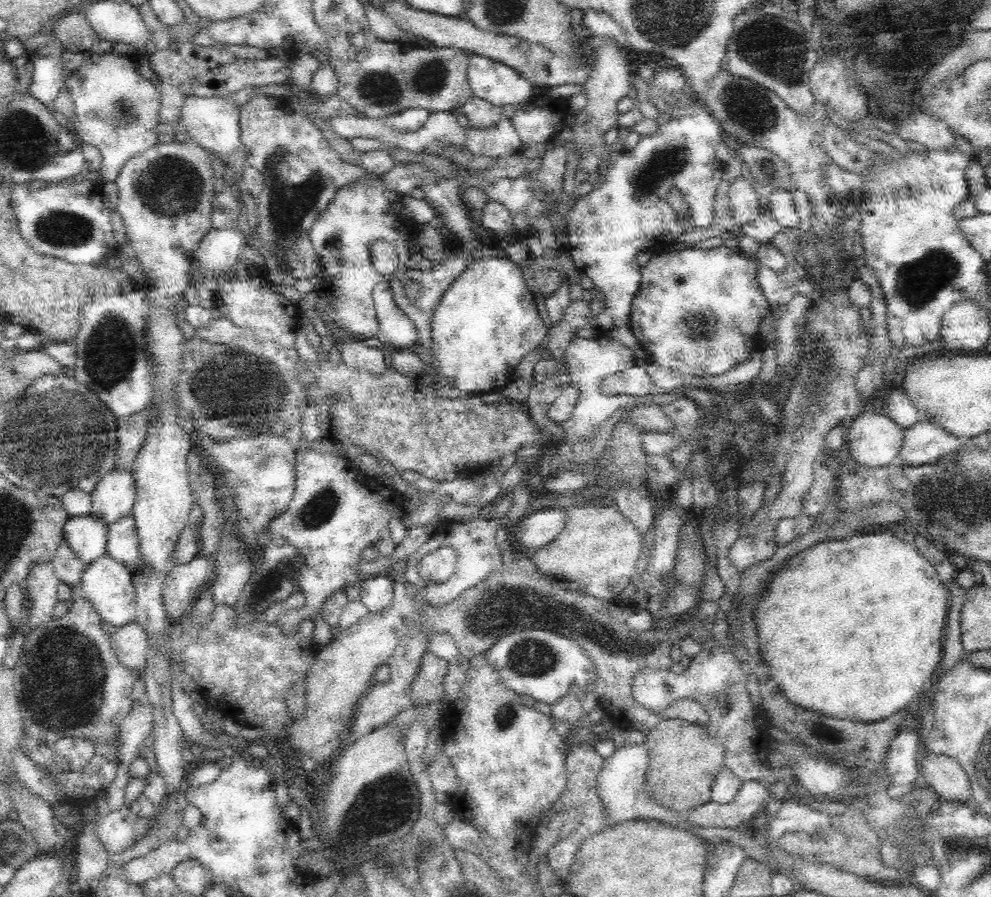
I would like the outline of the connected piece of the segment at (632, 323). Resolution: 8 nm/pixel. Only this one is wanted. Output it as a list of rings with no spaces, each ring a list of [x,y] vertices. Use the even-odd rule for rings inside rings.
[[[720,246],[710,249],[696,250],[682,250],[682,252],[663,251],[654,254],[645,266],[641,266],[641,286],[638,294],[632,301],[632,308],[628,320],[628,326],[634,333],[634,337],[640,343],[640,347],[647,354],[647,360],[650,363],[657,363],[662,368],[668,368],[675,372],[680,372],[684,375],[691,375],[693,377],[710,377],[720,376],[722,372],[739,366],[742,362],[746,362],[748,357],[752,356],[754,352],[760,351],[759,348],[759,330],[762,318],[772,311],[770,303],[766,301],[766,295],[760,288],[758,283],[758,266],[759,260],[756,258],[746,257],[741,251],[728,250],[726,246]]]

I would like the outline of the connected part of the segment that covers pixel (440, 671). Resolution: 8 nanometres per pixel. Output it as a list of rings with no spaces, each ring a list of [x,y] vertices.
[[[427,652],[410,688],[412,702],[416,705],[439,701],[443,696],[442,682],[447,672],[448,662]]]

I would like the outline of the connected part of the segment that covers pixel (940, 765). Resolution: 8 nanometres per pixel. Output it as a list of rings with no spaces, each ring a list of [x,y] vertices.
[[[922,748],[920,777],[930,784],[943,802],[967,803],[972,787],[962,765],[951,756],[938,755]]]

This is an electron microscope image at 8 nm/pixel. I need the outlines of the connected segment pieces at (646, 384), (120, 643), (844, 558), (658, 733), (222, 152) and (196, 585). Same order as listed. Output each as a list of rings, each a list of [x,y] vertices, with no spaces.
[[[634,364],[627,370],[608,374],[602,380],[602,392],[612,395],[648,396],[656,393],[655,383],[646,369]]]
[[[135,621],[116,628],[113,634],[109,634],[111,648],[118,657],[120,664],[133,671],[146,664],[147,638],[145,629]]]
[[[853,532],[843,537],[831,537],[810,548],[802,549],[784,562],[778,571],[772,572],[757,597],[754,611],[756,630],[758,630],[757,639],[768,678],[775,682],[779,691],[792,704],[835,719],[870,723],[882,720],[902,709],[906,710],[908,706],[916,703],[922,693],[922,684],[932,678],[930,674],[941,661],[942,629],[948,623],[947,614],[950,606],[950,597],[946,589],[948,587],[939,579],[935,566],[932,566],[932,563],[914,546],[904,542],[903,538],[893,532],[874,532],[874,534]]]
[[[678,718],[664,720],[645,733],[643,745],[649,752],[645,784],[657,802],[682,813],[711,801],[712,783],[723,764],[725,750],[708,734],[706,725],[690,724]]]
[[[232,93],[216,95],[210,98],[185,96],[182,103],[180,120],[183,128],[189,132],[190,140],[197,146],[214,155],[224,158],[242,146],[240,141],[240,103]]]
[[[194,557],[186,564],[175,563],[165,572],[162,602],[169,621],[178,621],[190,612],[213,570],[208,557]]]

